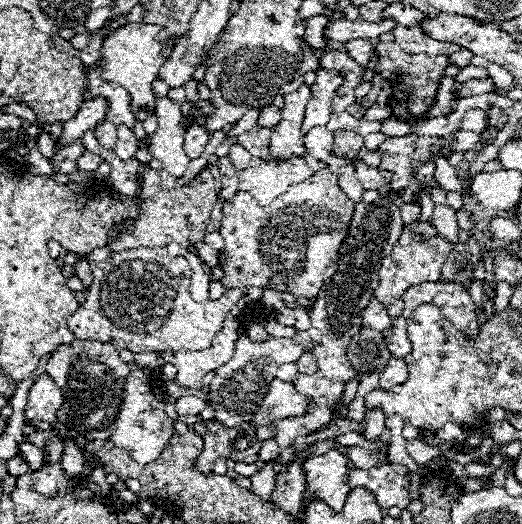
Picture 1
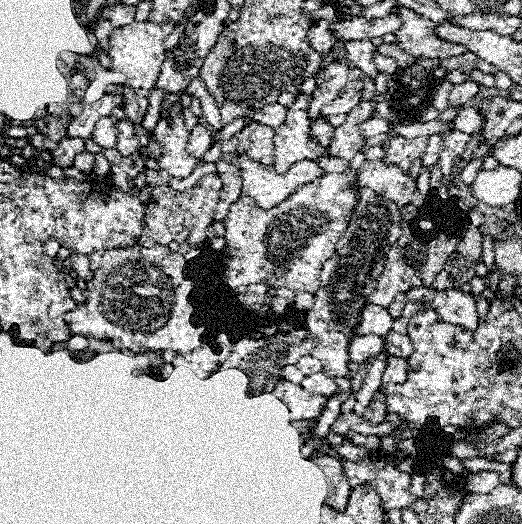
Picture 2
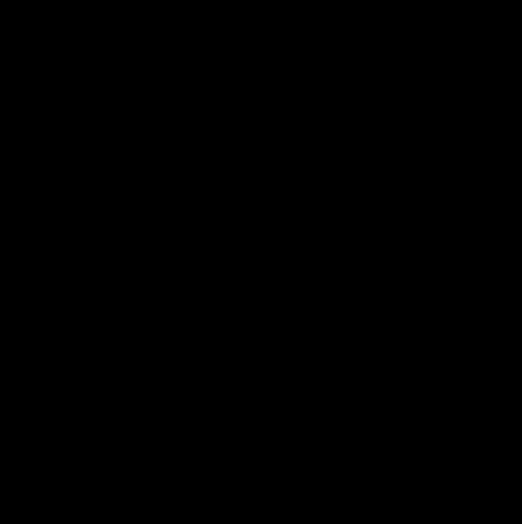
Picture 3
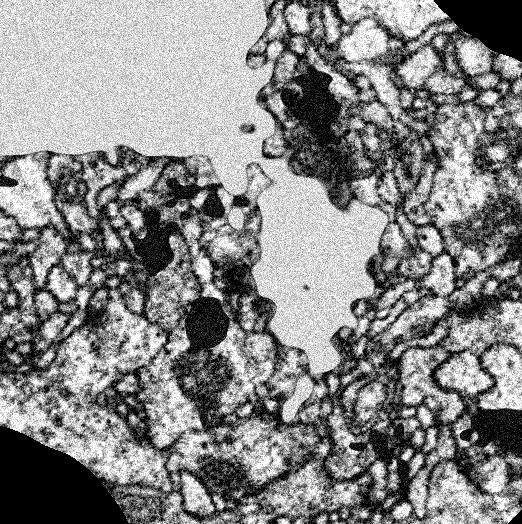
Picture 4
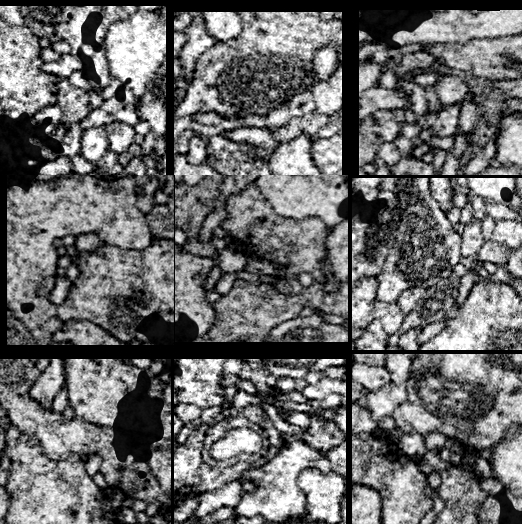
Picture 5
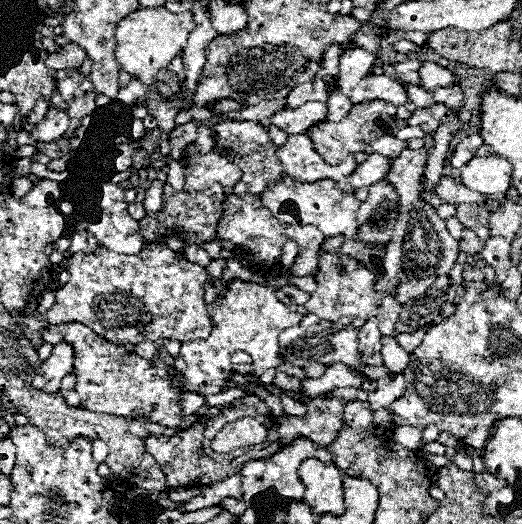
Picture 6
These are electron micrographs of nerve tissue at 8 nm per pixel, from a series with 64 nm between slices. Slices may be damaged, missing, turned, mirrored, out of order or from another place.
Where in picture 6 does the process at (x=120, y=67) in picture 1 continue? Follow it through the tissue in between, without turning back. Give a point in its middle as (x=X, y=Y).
(x=147, y=41)

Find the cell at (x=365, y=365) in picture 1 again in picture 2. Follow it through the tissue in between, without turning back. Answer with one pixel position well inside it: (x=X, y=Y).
(x=362, y=350)

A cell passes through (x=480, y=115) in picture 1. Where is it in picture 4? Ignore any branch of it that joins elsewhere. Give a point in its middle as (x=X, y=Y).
(x=299, y=14)

